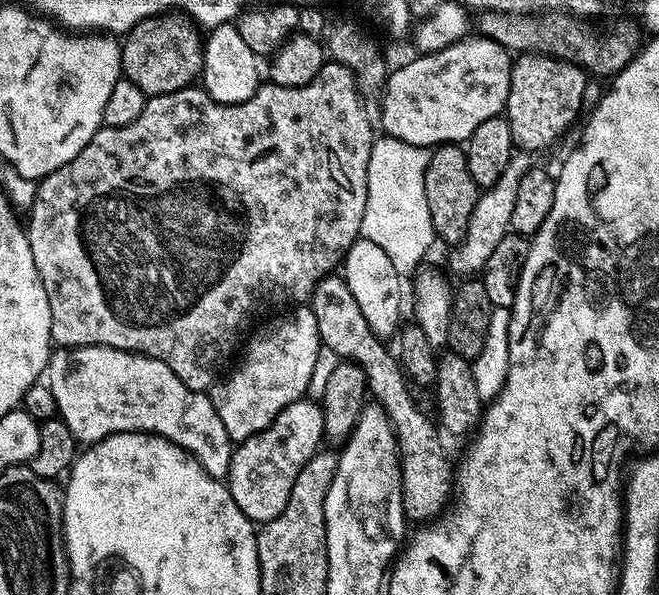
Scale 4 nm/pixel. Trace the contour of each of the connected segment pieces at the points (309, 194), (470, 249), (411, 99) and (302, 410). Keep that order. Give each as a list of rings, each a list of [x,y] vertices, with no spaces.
[[[326,62],[306,86],[291,88],[264,82],[252,97],[240,104],[219,104],[207,95],[203,87],[189,86],[145,99],[142,114],[126,126],[99,128],[94,138],[90,138],[87,146],[69,164],[39,181],[36,199],[27,213],[26,235],[34,254],[35,272],[39,274],[50,302],[53,341],[65,348],[101,344],[107,348],[137,352],[139,356],[166,362],[166,366],[170,366],[170,370],[174,370],[190,390],[208,392],[221,375],[220,363],[232,351],[237,351],[241,343],[240,331],[271,304],[296,306],[307,301],[316,284],[333,271],[332,259],[336,255],[339,257],[342,250],[347,250],[361,235],[374,133],[360,99],[362,93],[356,87],[351,70],[335,62]]]
[[[523,150],[517,151],[510,158],[506,170],[502,170],[502,178],[498,178],[494,186],[481,191],[474,206],[474,214],[470,214],[470,226],[466,226],[466,234],[462,242],[449,251],[452,252],[448,256],[449,269],[447,268],[447,271],[449,273],[450,271],[457,272],[457,277],[460,278],[472,278],[483,273],[486,258],[490,258],[490,254],[494,252],[494,246],[498,246],[498,242],[511,229],[510,214],[514,210],[514,197],[518,194],[518,182],[522,180],[522,174],[526,174],[533,164],[533,157],[529,153]]]
[[[469,34],[437,52],[420,54],[401,68],[393,67],[383,89],[384,101],[380,104],[380,124],[383,135],[393,136],[402,142],[431,149],[441,144],[467,142],[470,134],[486,122],[486,118],[501,115],[508,107],[510,74],[513,57],[507,48],[494,42],[489,36]]]
[[[301,398],[290,402],[262,431],[248,435],[233,447],[226,483],[238,510],[242,510],[253,525],[268,524],[286,510],[294,478],[298,478],[302,466],[316,455],[323,436],[324,411],[315,399]]]

